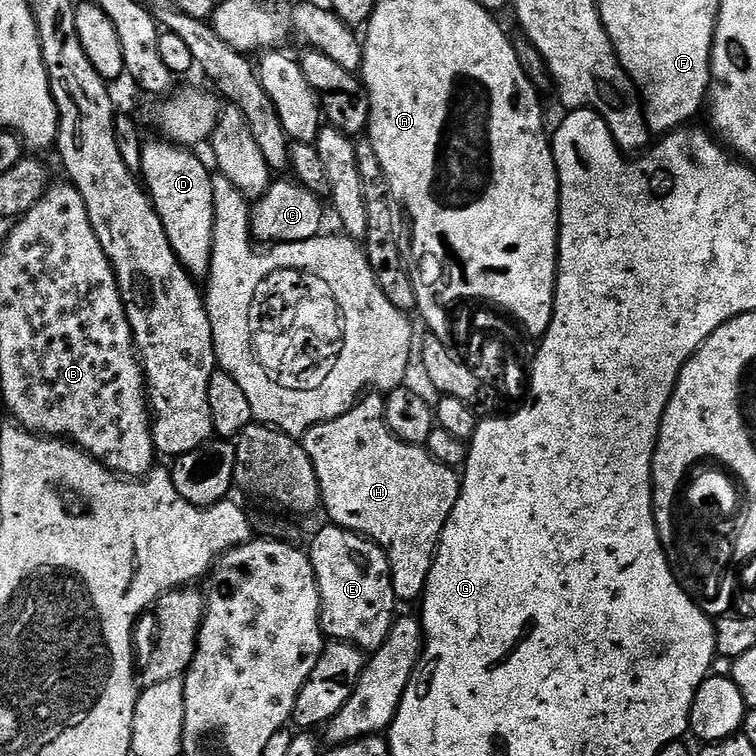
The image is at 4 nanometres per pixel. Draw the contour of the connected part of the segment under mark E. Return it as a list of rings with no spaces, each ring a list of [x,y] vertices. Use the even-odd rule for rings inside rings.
[[[329,523],[327,527],[318,529],[312,545],[307,545],[306,548],[308,557],[312,559],[320,590],[320,624],[324,628],[324,635],[334,640],[356,644],[365,650],[378,649],[384,645],[398,619],[398,601],[394,594],[392,567],[388,556],[367,536],[359,536],[358,533],[333,523]]]

